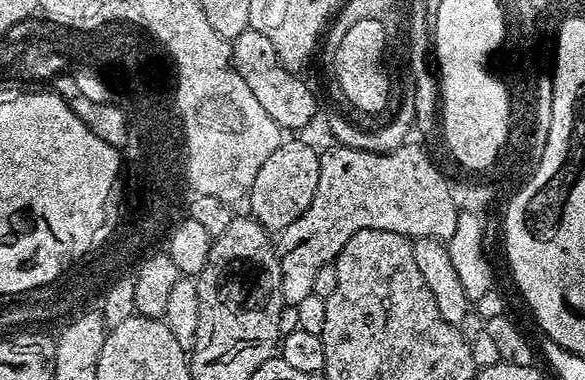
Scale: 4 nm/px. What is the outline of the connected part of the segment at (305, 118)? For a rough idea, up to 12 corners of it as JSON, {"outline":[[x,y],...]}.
{"outline":[[247,27],[231,41],[233,68],[282,130],[305,128],[313,92]]}

